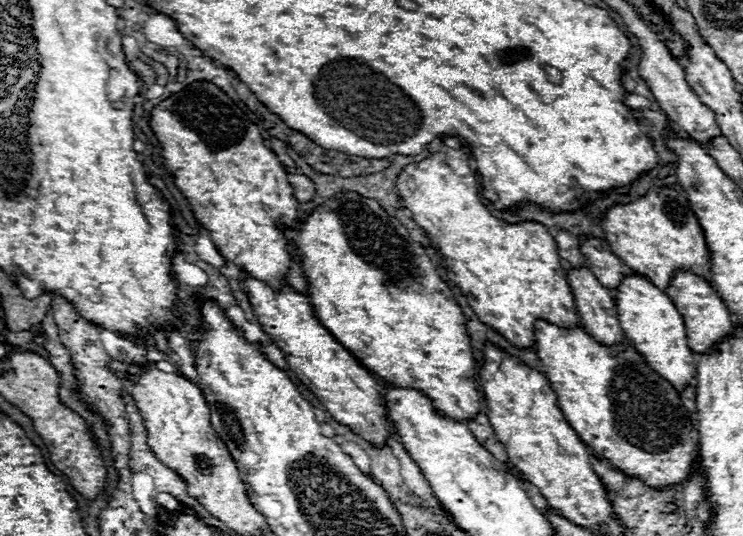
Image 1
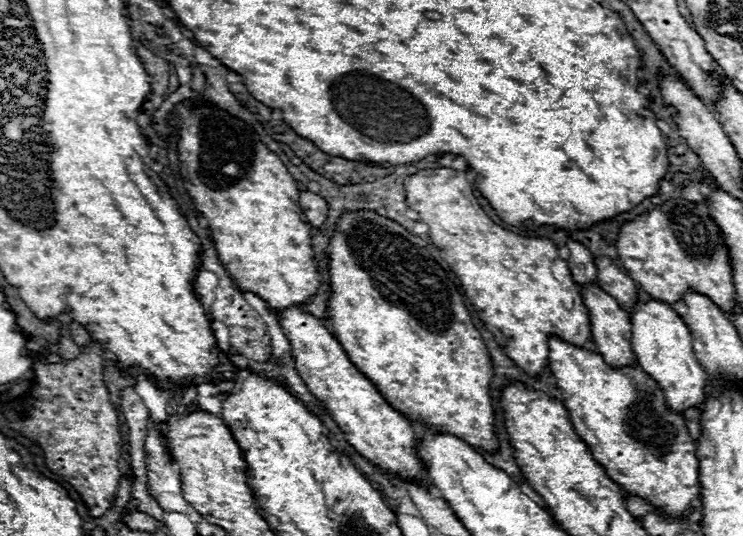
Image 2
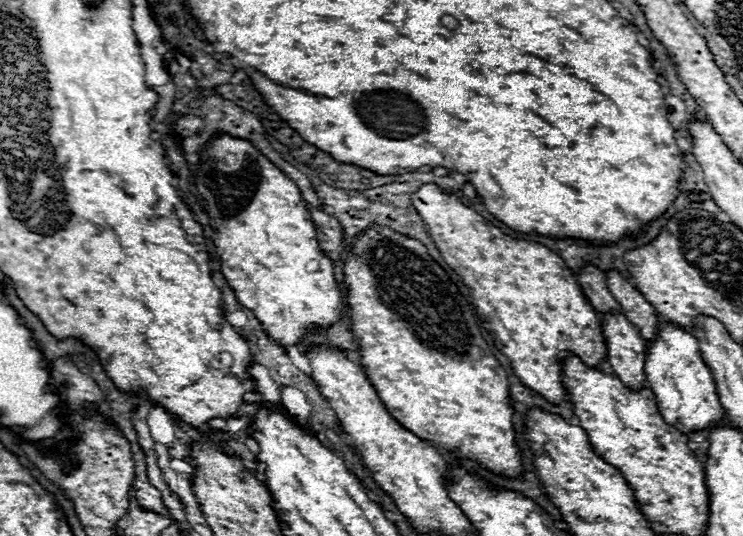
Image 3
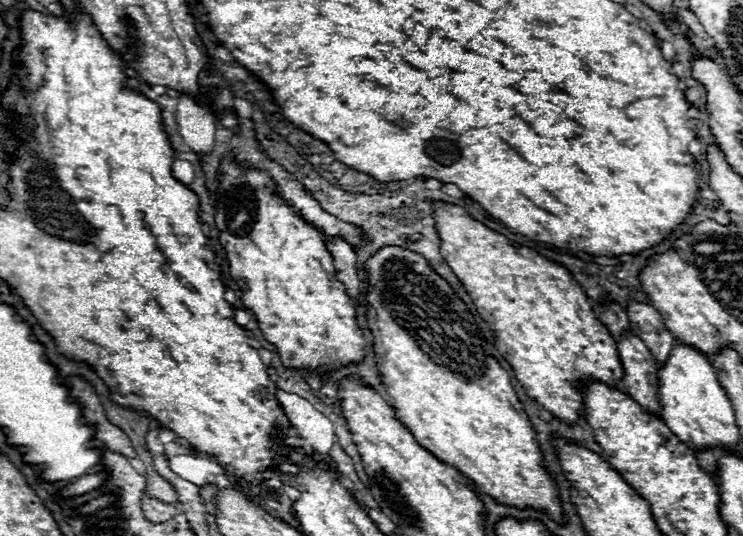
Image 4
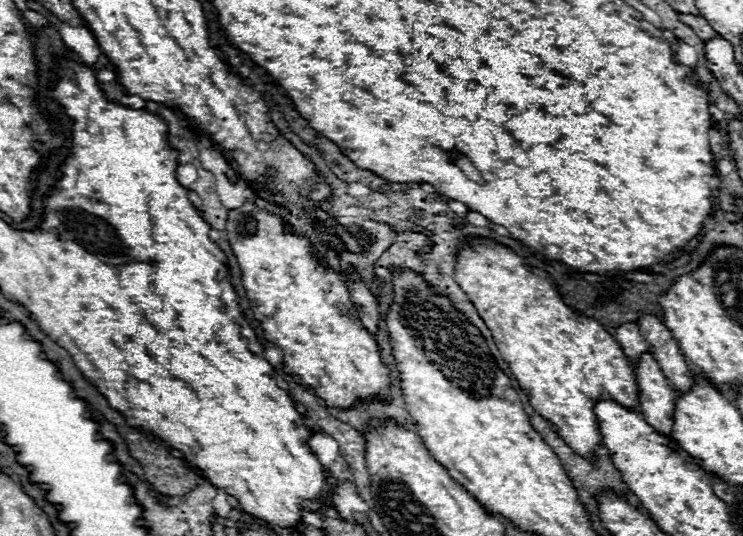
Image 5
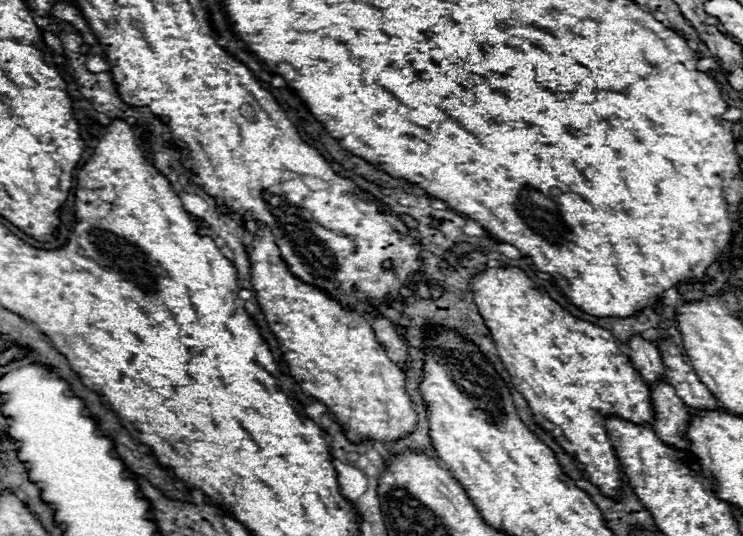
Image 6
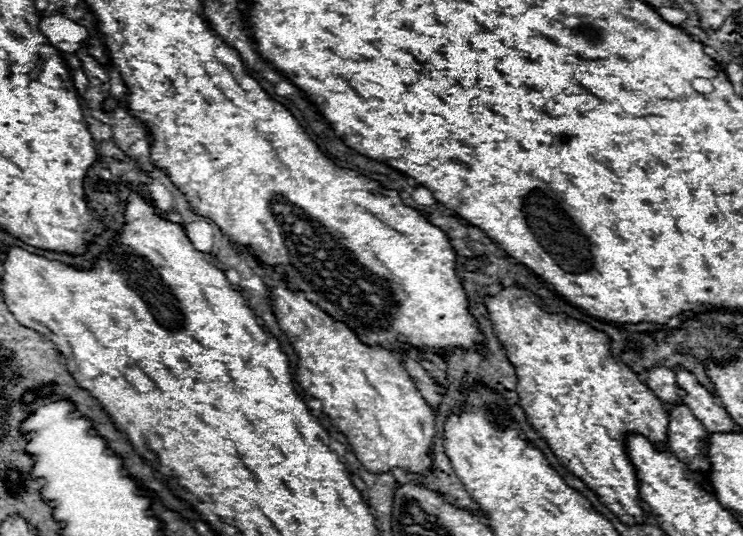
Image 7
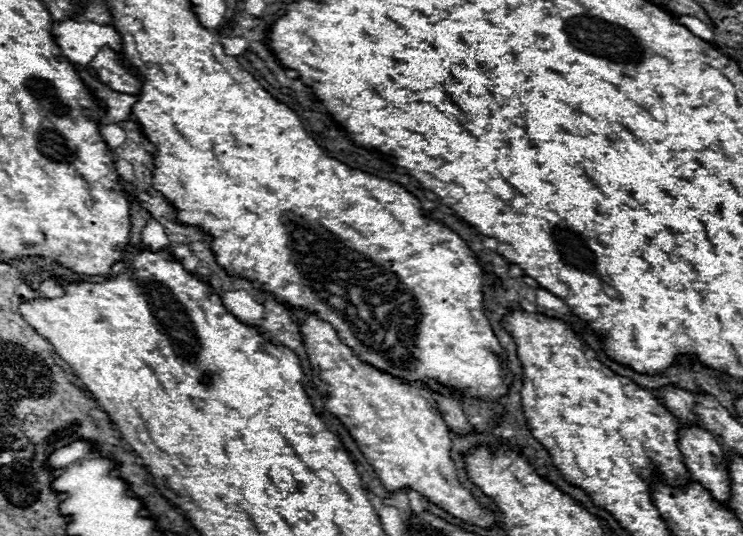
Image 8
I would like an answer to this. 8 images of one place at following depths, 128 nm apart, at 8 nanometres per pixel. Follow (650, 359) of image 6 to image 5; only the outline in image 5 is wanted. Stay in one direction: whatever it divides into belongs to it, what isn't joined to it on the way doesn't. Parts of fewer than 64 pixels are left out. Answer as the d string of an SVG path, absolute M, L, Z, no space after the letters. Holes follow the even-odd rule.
M626 322L626 324L618 326L618 328L614 328L614 338L618 340L624 354L630 360L636 360L642 352L648 352L648 344L642 338L642 334L640 334L640 330L638 330L638 326L634 322Z

